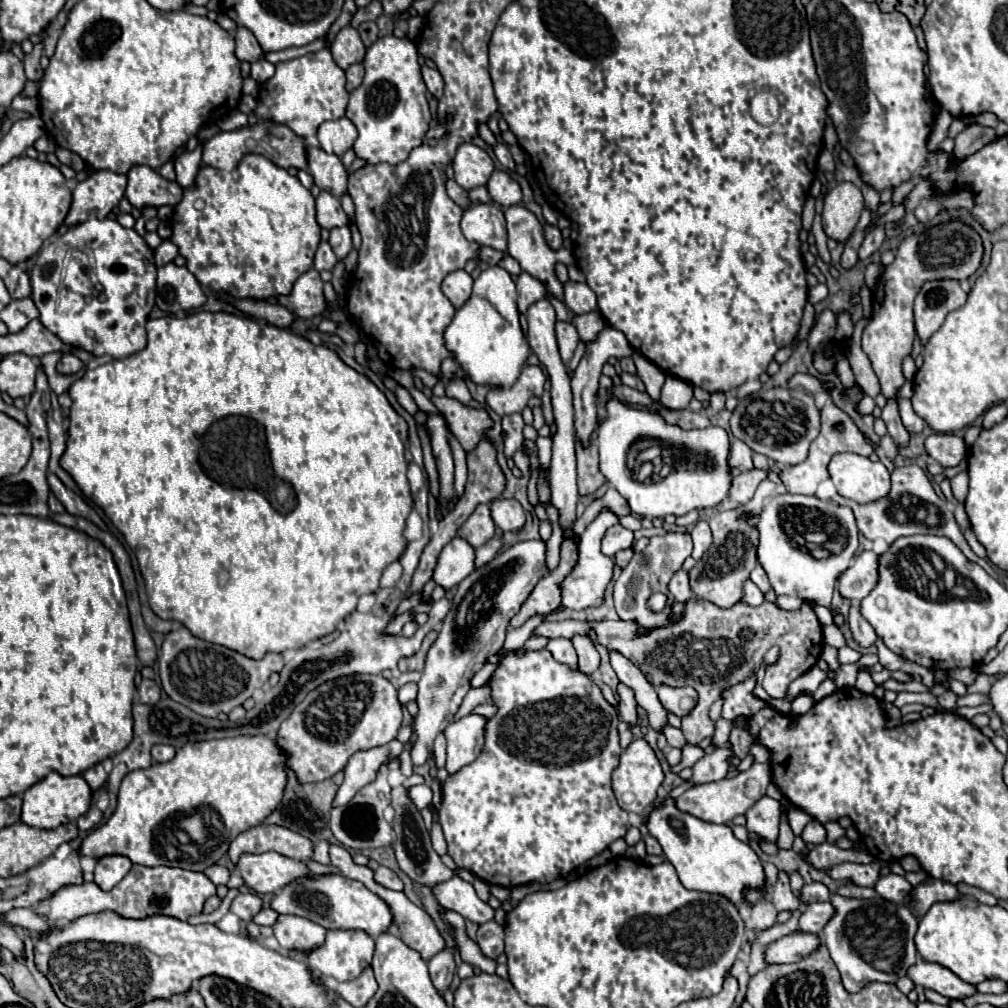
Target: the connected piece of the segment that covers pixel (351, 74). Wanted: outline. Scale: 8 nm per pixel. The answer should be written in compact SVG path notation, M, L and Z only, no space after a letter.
M360 62L352 64L348 70L346 70L346 78L348 78L348 84L346 84L346 90L352 92L356 86L360 86L362 78L364 78L364 66Z

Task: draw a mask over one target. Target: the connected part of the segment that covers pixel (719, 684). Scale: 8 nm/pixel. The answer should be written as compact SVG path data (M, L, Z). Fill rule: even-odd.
M690 598L684 604L680 622L672 622L672 626L658 626L656 630L642 632L640 626L636 626L636 622L628 622L628 620L604 620L604 622L562 620L562 622L542 622L538 628L534 628L532 636L544 636L544 638L552 640L552 638L560 638L560 636L562 638L572 638L576 634L590 636L590 632L596 634L598 644L602 644L606 648L614 648L614 650L622 652L628 660L632 660L640 668L640 672L648 678L648 682L652 682L652 686L660 686L660 684L668 684L672 688L692 686L698 692L698 702L696 702L694 710L682 718L682 732L684 732L684 738L688 740L688 744L700 744L704 738L714 734L716 724L708 716L710 706L714 704L714 700L718 700L722 696L724 690L728 690L734 684L740 684L748 676L752 676L764 664L764 654L772 646L780 648L780 656L778 656L776 664L766 666L766 676L762 680L762 688L772 698L780 698L780 700L786 698L788 686L800 674L808 672L818 662L822 646L824 646L822 644L822 626L820 626L814 610L808 608L808 606L802 606L796 612L778 610L778 606L772 604L772 602L762 602L760 606L748 606L744 602L738 602L732 608L718 608L712 602L698 600L698 598Z

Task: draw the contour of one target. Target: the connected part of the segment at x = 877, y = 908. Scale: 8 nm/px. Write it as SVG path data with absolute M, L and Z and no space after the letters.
M834 894L830 904L834 906L834 916L824 926L824 942L830 950L830 958L842 974L844 988L848 992L858 992L866 982L890 982L896 984L898 978L906 976L908 966L916 964L918 954L914 946L914 934L918 928L916 916L908 906L896 906L880 896L870 900L844 898Z

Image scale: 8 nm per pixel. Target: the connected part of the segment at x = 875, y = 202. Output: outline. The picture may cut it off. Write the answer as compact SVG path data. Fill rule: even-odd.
M864 184L861 187L861 191L863 193L865 206L875 211L880 206L880 193L876 192L871 186Z

